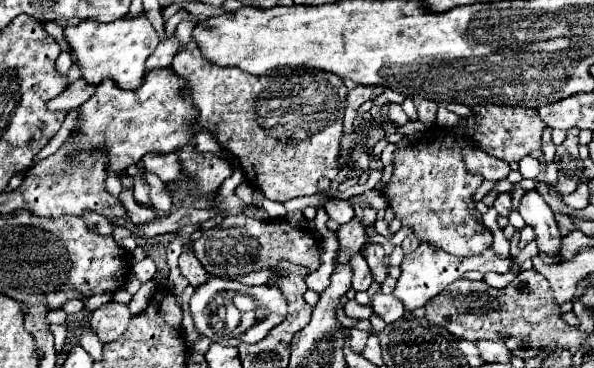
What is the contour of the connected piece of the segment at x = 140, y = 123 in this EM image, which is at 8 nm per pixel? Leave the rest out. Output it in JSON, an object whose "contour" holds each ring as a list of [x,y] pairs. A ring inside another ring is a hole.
{"contour":[[[155,68],[145,74],[143,86],[137,90],[123,90],[113,80],[103,80],[95,88],[95,96],[83,104],[81,116],[77,118],[79,148],[103,148],[109,152],[109,176],[107,190],[111,194],[121,192],[117,178],[119,170],[137,164],[145,154],[169,154],[177,152],[191,138],[197,110],[187,94],[183,78],[173,74],[171,68]]]}

